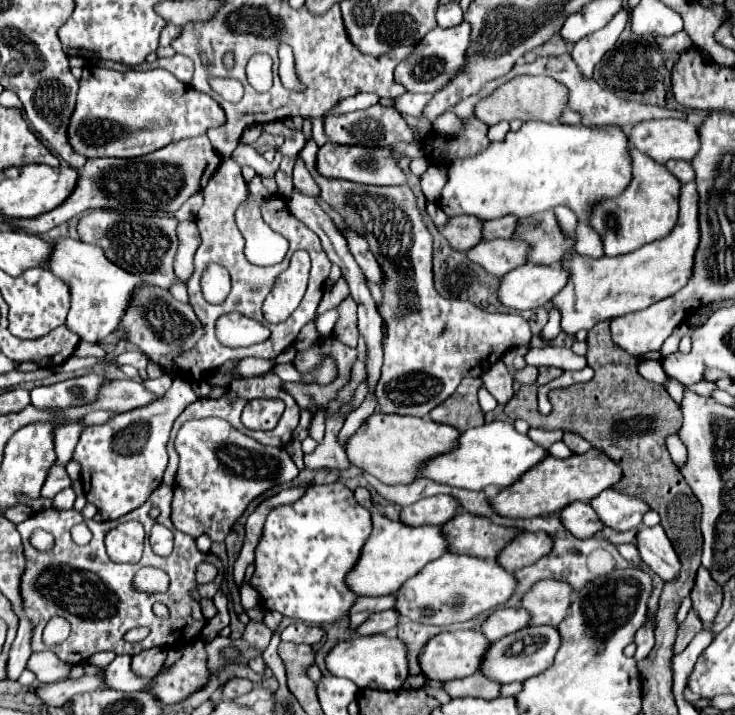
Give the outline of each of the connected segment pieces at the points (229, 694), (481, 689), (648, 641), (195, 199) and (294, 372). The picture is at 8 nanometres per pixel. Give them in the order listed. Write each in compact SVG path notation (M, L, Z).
M232 677L232 679L228 679L228 681L224 683L224 687L222 687L222 695L224 695L224 699L236 699L236 697L248 693L252 687L254 687L254 683L252 683L250 679Z
M482 673L470 675L466 679L456 679L444 683L444 691L456 699L456 697L484 697L484 699L494 699L500 695L500 683L492 683L484 679Z
M652 615L652 617L638 629L636 639L634 639L634 643L638 645L638 651L636 651L634 657L636 657L638 661L644 659L644 657L652 651L654 641L656 641L656 637L654 637L654 629L656 629L656 615Z
M198 192L190 197L173 216L179 221L192 219L203 204L202 192Z
M284 363L284 365L276 365L274 373L284 381L284 383L304 383L304 375L298 373L298 369L292 363Z

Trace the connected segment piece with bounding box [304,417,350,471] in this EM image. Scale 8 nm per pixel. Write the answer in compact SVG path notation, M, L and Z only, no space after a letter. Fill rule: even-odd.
M344 417L326 419L326 433L324 433L322 443L314 449L314 453L304 455L306 469L312 469L312 471L318 471L318 469L344 471L344 469L348 469L350 461L346 457L346 451L344 451L344 447L336 445L338 431L342 429L342 423L344 423Z

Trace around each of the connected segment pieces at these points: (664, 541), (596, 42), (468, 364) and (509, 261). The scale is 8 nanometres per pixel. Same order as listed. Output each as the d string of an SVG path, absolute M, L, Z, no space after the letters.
M660 525L642 527L636 535L636 547L642 561L664 581L674 579L680 571L680 559Z
M620 9L604 29L596 31L592 35L586 35L584 39L580 39L580 43L574 45L570 55L572 55L574 63L578 65L584 79L592 77L596 63L618 41L626 23L628 23L628 9Z
M314 139L306 143L300 151L306 167L316 177L316 183L322 189L322 199L330 203L342 219L360 235L370 235L370 249L382 267L386 281L382 285L382 303L378 313L386 327L384 337L384 365L382 377L376 387L376 397L382 413L398 413L398 415L416 415L424 417L438 407L444 399L448 399L464 377L482 377L510 347L530 345L530 327L526 319L518 313L486 313L472 303L444 299L436 293L432 283L432 235L422 223L420 211L416 207L414 193L408 185L398 187L374 187L374 185L360 185L348 181L328 181L320 179L314 169L314 161L318 152L318 145Z
M496 239L496 241L480 241L468 251L468 259L480 265L486 273L494 277L502 277L508 271L526 263L528 245L516 239Z

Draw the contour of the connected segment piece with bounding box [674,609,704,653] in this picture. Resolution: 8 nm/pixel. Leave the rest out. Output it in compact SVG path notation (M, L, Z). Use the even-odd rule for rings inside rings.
M694 609L688 611L686 621L678 627L678 635L676 635L676 643L674 643L674 653L680 653L686 649L686 645L694 639L694 635L704 627L702 619L698 617L698 613Z

